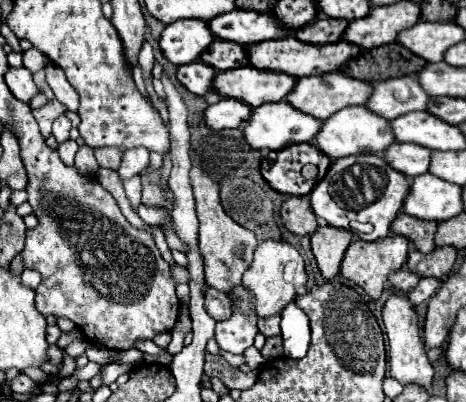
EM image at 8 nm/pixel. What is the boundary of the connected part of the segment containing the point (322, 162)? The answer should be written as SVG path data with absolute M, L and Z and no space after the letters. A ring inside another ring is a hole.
M294 144L282 148L280 152L268 152L260 162L260 174L270 184L270 188L280 194L306 196L316 186L320 176L324 176L328 166L328 156L320 156L312 144ZM304 164L318 166L318 178L304 178L300 172Z

